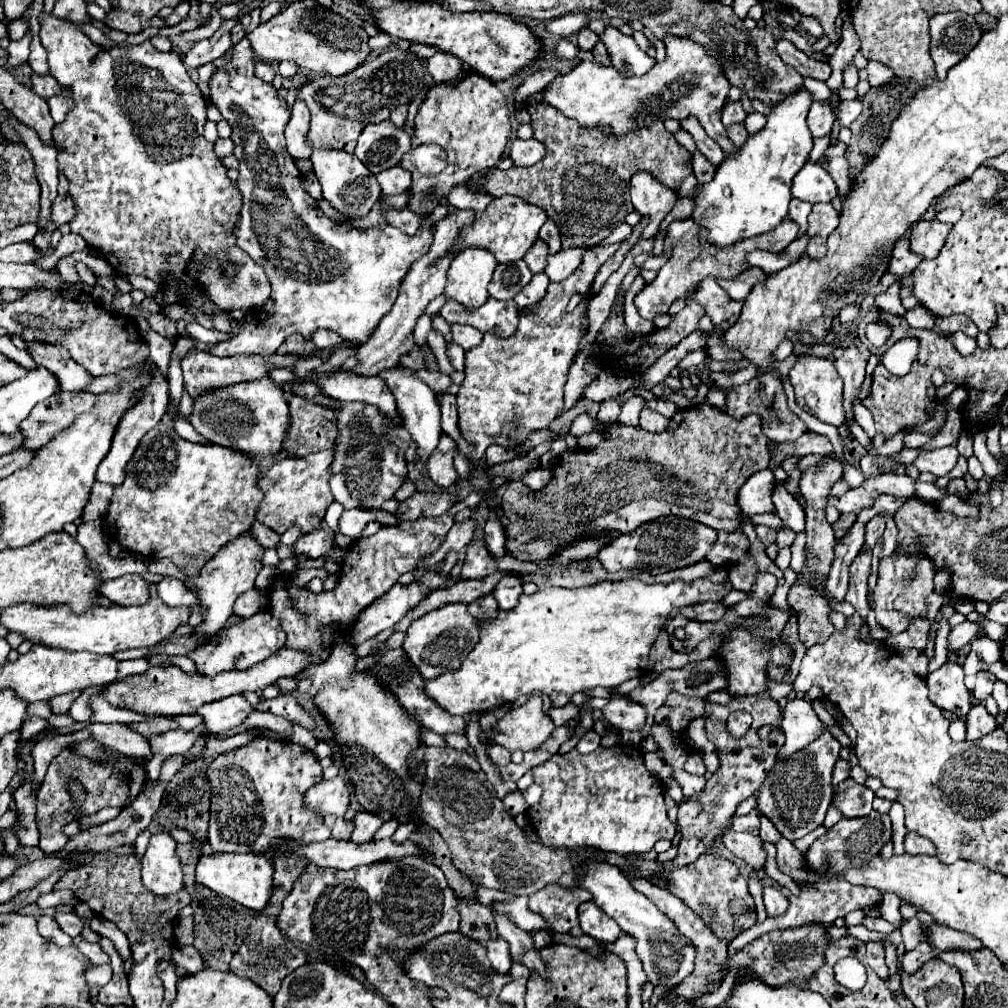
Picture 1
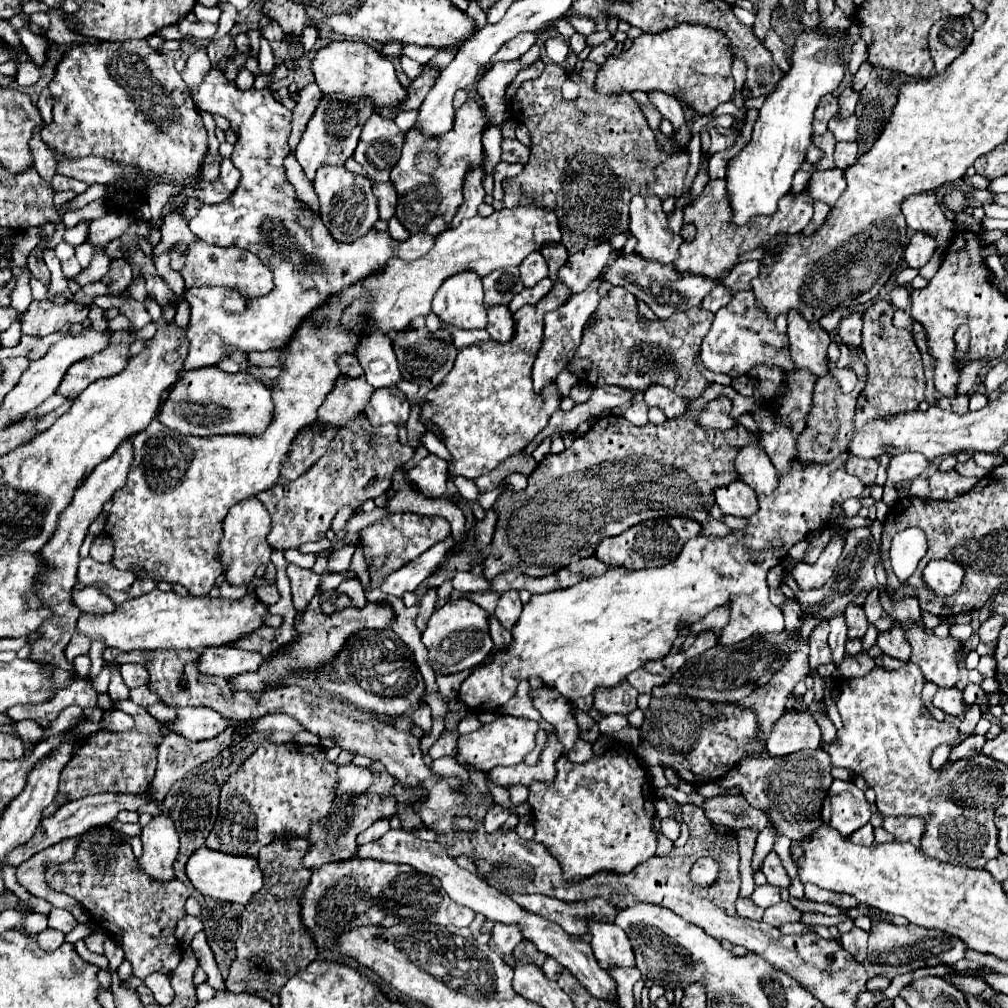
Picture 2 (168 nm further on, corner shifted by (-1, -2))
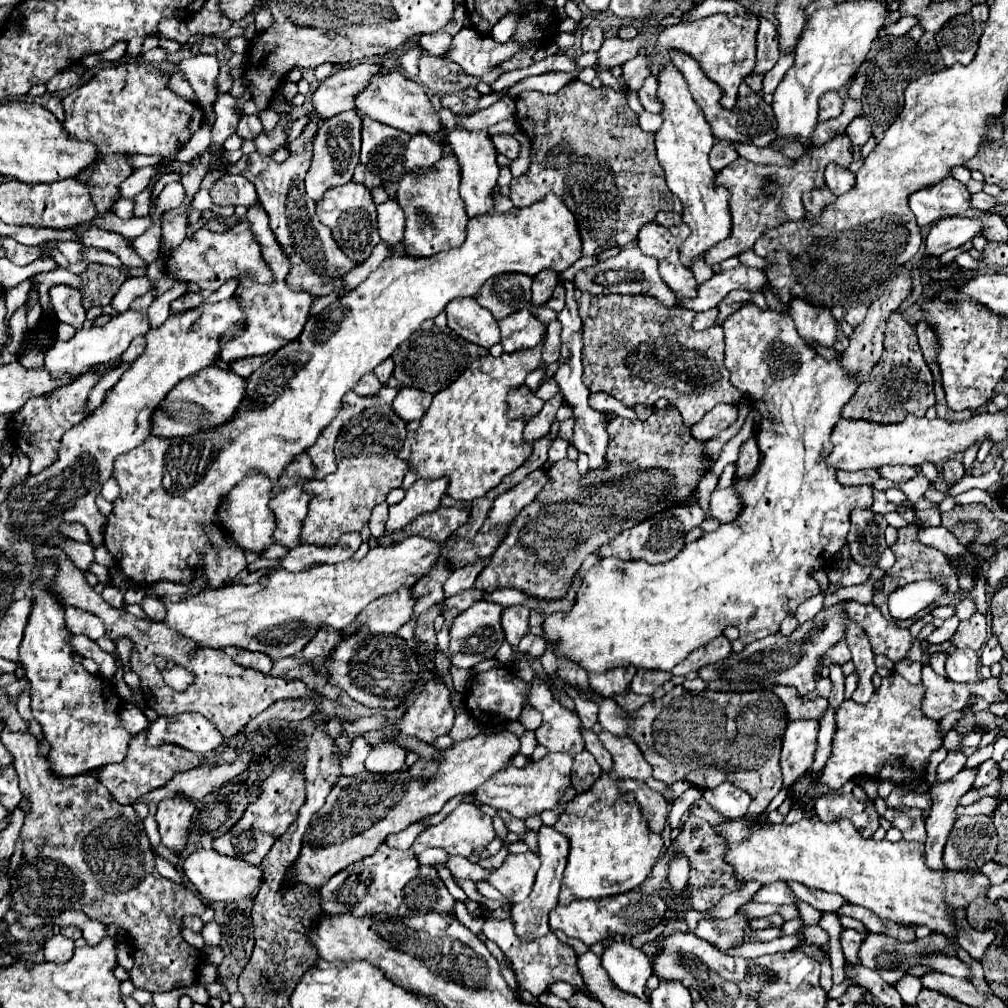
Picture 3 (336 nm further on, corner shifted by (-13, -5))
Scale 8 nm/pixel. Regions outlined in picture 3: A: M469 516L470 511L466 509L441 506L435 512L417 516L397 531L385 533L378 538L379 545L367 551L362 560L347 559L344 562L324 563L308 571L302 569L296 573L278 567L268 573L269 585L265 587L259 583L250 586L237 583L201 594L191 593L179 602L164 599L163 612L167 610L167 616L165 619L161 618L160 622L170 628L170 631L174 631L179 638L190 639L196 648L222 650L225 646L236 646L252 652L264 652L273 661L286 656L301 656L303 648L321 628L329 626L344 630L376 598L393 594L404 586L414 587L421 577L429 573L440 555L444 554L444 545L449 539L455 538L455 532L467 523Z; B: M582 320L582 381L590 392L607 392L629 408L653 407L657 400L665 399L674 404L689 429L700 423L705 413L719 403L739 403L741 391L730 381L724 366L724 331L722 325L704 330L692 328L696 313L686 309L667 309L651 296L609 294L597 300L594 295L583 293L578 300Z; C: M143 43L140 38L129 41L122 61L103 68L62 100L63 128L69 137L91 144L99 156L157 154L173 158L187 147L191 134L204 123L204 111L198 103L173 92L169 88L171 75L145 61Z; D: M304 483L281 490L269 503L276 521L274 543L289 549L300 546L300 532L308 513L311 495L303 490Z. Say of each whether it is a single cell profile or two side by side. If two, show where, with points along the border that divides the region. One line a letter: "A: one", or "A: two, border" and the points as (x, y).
A: two, border (379, 545), (390, 545), (410, 535), (418, 535), (443, 545)
B: one
C: one
D: one

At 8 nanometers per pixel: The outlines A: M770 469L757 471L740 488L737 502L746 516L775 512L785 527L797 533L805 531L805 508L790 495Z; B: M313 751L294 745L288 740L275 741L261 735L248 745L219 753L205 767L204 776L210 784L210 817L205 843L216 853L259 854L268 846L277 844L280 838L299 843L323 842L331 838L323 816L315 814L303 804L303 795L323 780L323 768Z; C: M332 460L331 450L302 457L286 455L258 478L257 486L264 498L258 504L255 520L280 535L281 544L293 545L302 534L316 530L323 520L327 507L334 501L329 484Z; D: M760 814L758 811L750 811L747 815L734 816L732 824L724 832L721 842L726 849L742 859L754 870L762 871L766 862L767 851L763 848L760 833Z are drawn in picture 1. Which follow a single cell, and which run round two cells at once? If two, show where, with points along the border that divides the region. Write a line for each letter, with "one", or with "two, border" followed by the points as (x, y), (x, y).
A: two, border (779, 482), (772, 490), (771, 495), (772, 506), (775, 511)
B: one
C: two, border (303, 533), (294, 522), (280, 535)
D: two, border (731, 825), (738, 831), (746, 831), (758, 836)

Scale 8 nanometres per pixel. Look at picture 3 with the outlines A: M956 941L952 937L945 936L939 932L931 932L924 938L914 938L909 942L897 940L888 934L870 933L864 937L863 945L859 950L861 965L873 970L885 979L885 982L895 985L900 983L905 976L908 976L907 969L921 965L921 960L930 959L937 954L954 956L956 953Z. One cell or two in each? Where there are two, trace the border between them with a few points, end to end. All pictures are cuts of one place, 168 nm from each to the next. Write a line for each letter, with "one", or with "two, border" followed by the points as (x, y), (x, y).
A: one

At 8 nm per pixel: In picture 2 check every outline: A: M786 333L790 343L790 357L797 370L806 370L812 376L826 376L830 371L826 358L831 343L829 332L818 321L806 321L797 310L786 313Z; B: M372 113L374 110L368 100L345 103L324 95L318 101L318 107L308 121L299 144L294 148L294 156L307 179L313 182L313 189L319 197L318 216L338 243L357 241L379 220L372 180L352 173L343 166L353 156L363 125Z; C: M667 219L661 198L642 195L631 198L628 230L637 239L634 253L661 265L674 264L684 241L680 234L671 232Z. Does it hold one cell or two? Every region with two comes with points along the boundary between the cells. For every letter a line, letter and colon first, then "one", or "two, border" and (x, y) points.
A: one
B: two, border (342, 166), (322, 165), (316, 171), (313, 181)
C: one

